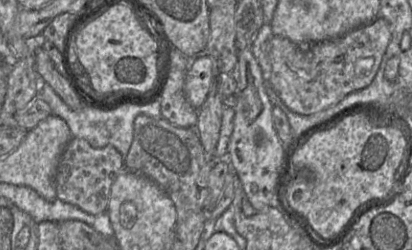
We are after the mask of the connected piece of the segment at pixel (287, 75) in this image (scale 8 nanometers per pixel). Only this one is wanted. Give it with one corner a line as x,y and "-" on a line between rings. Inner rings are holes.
379,16
337,39
323,42
294,42
272,34
266,42
272,66
267,82
288,110
300,115
318,113
372,83
391,37
389,23

